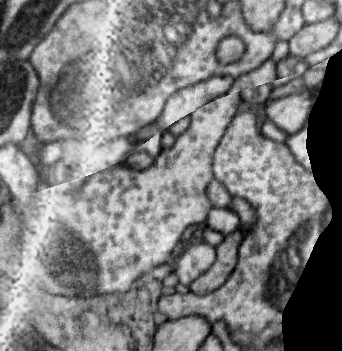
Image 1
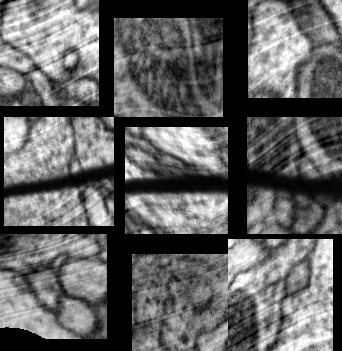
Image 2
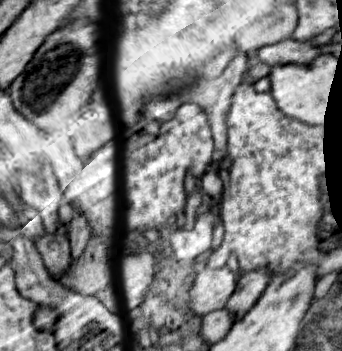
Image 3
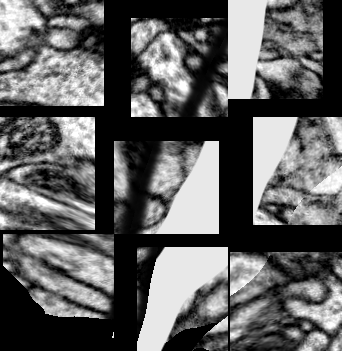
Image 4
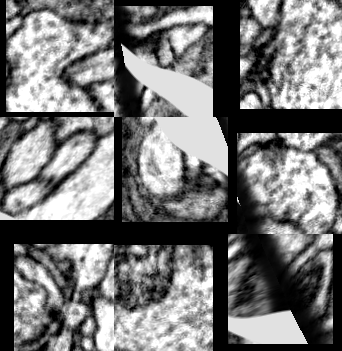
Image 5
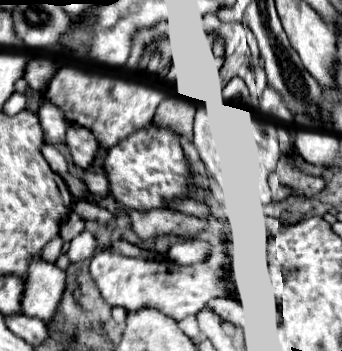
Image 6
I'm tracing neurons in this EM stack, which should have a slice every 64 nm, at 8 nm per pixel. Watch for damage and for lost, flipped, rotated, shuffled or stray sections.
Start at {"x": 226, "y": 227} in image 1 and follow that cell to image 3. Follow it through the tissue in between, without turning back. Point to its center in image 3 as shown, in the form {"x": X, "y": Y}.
{"x": 211, "y": 183}

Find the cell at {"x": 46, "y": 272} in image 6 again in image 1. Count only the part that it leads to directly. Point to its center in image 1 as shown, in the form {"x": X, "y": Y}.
{"x": 174, "y": 343}

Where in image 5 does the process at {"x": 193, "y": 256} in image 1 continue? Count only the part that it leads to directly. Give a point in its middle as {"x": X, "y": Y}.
{"x": 182, "y": 37}

